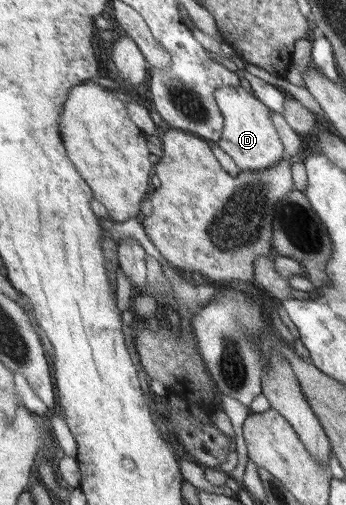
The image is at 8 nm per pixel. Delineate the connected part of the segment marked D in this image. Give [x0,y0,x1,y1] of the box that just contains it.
[213,86,282,172]

